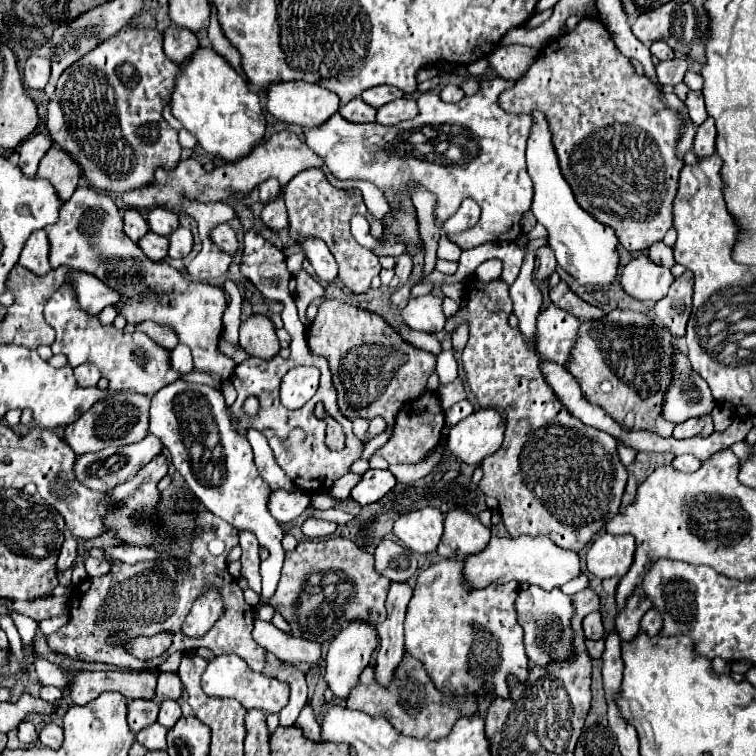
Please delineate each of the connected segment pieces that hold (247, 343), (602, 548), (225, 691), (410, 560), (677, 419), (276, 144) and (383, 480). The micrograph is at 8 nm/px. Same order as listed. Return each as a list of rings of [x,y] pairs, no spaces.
[[[251,315],[239,329],[239,343],[251,357],[271,359],[279,353],[273,323],[265,315]]]
[[[599,535],[587,553],[587,569],[599,577],[623,577],[635,557],[635,537],[631,535]]]
[[[219,655],[215,657],[203,677],[201,677],[201,685],[203,685],[203,691],[207,695],[215,695],[215,697],[233,697],[237,699],[245,709],[251,709],[251,707],[257,707],[261,711],[265,711],[267,715],[269,713],[277,713],[283,709],[283,705],[287,705],[289,701],[289,685],[275,679],[275,677],[267,677],[263,673],[257,673],[253,671],[241,657],[237,655]]]
[[[383,539],[375,549],[375,571],[391,581],[409,581],[417,571],[417,557],[393,539]]]
[[[673,345],[671,355],[671,385],[667,387],[663,401],[663,417],[673,425],[679,425],[691,417],[709,415],[715,407],[711,389],[699,373],[691,367],[687,353]]]
[[[281,131],[281,133],[275,133],[271,139],[267,139],[265,143],[259,143],[247,157],[235,161],[235,163],[227,163],[227,165],[221,165],[221,167],[215,167],[211,173],[205,171],[201,167],[201,163],[197,159],[187,159],[187,161],[179,161],[179,165],[167,173],[163,169],[159,169],[159,177],[157,177],[157,183],[151,185],[151,187],[145,187],[145,189],[137,189],[137,191],[129,191],[123,195],[123,203],[129,207],[129,209],[137,209],[137,211],[143,211],[143,209],[153,209],[153,207],[167,207],[167,203],[171,203],[173,209],[177,209],[183,201],[183,193],[185,193],[185,199],[191,199],[191,201],[197,201],[197,203],[217,203],[217,201],[227,201],[231,195],[235,193],[241,193],[241,195],[249,195],[257,185],[261,185],[263,181],[267,179],[277,179],[281,183],[281,187],[285,187],[297,173],[305,171],[305,169],[323,169],[323,173],[327,175],[329,183],[337,189],[351,189],[351,187],[357,187],[361,189],[363,197],[365,197],[365,205],[373,211],[373,215],[377,219],[383,221],[383,217],[387,217],[391,213],[391,207],[387,203],[387,199],[369,183],[369,185],[357,185],[355,181],[339,181],[333,177],[333,173],[327,169],[327,165],[323,165],[321,157],[315,155],[295,133],[291,131]]]
[[[369,469],[363,473],[363,479],[351,489],[351,497],[359,501],[361,505],[379,501],[387,491],[391,491],[397,485],[397,479],[391,471],[381,469]]]

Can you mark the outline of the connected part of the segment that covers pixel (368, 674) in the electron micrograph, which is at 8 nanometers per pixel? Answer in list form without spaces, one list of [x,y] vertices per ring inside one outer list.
[[[407,655],[399,663],[395,681],[391,683],[389,689],[383,689],[375,681],[373,667],[367,667],[359,677],[359,685],[355,685],[355,689],[351,689],[345,705],[349,709],[363,711],[371,717],[385,717],[395,727],[395,731],[403,733],[405,737],[431,739],[431,741],[443,739],[453,729],[453,725],[459,717],[475,715],[479,709],[477,701],[473,701],[471,697],[443,697],[431,683],[431,679],[427,677],[423,665]]]

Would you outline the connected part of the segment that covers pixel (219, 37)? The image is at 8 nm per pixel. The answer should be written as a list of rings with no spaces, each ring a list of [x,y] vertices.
[[[211,1],[211,9],[213,9],[213,13],[211,13],[211,23],[209,23],[209,41],[211,41],[211,45],[213,45],[213,49],[215,51],[219,51],[229,63],[231,63],[231,67],[239,73],[239,75],[243,75],[245,77],[245,73],[241,71],[243,67],[241,67],[241,55],[239,55],[239,51],[225,39],[225,35],[223,35],[223,31],[221,31],[221,27],[219,27],[219,19],[217,19],[217,9],[215,9],[215,3]]]

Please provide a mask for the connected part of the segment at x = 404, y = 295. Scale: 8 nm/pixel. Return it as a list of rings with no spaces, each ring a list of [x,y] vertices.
[[[421,275],[419,279],[409,279],[405,285],[401,285],[391,297],[389,297],[389,301],[391,301],[391,307],[395,307],[395,309],[403,309],[405,305],[407,305],[407,301],[409,301],[409,289],[411,289],[411,285],[415,285],[415,283],[419,283],[421,279],[423,279],[425,275]]]

